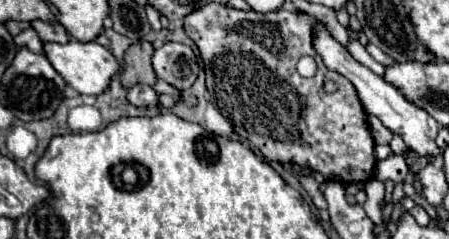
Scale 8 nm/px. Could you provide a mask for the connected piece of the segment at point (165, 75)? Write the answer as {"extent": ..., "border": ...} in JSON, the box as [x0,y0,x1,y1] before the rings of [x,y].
{"extent":[153,42,199,90],"border":[[[165,42],[153,54],[153,68],[157,78],[165,80],[177,90],[187,90],[197,78],[199,66],[193,50],[179,42]]]}

